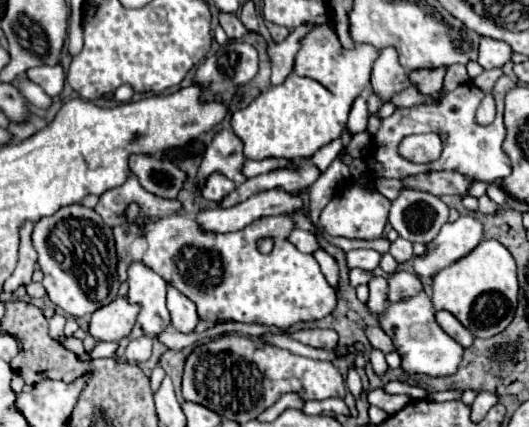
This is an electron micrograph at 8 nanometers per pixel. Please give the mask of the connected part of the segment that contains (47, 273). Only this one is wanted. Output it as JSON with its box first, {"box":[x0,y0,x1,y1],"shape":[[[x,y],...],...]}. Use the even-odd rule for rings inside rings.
{"box":[32,203,120,317],"shape":[[[74,203],[62,207],[52,217],[42,217],[42,221],[34,225],[32,245],[44,273],[42,285],[52,303],[62,311],[74,317],[84,317],[116,299],[120,281],[116,275],[118,255],[114,235],[112,227],[106,225],[94,209]]]}

